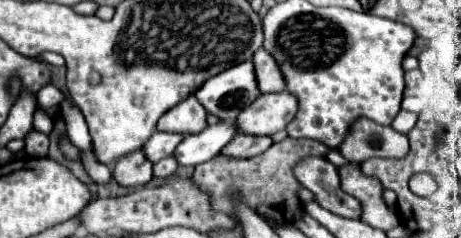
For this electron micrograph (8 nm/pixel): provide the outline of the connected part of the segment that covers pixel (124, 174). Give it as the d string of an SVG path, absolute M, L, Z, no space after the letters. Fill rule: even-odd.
M136 149L126 157L118 159L112 175L120 185L126 185L126 187L146 185L152 179L152 163L148 161L142 149Z

